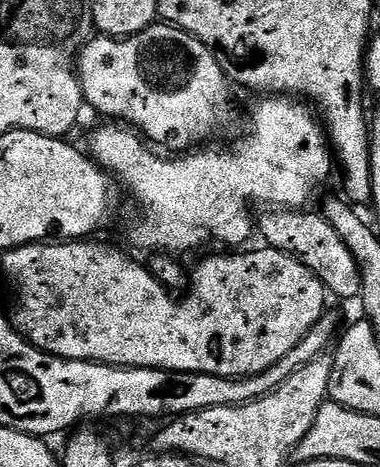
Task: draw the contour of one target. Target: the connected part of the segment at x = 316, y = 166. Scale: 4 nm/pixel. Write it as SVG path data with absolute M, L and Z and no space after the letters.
M268 95L256 105L256 110L252 113L252 133L248 133L240 142L237 143L236 149L208 149L212 147L200 147L195 151L185 152L183 155L176 155L171 161L168 157L159 157L155 153L157 150L139 132L133 131L131 128L125 127L120 123L104 123L100 130L92 137L91 156L101 169L108 170L113 174L121 186L125 190L128 189L136 196L136 201L140 204L140 209L144 214L141 215L141 225L137 227L136 233L140 236L140 245L147 251L159 251L165 255L184 255L180 253L188 253L191 249L200 249L203 245L208 245L211 241L217 241L220 245L228 245L224 247L240 247L244 240L251 233L254 233L254 213L248 210L248 204L253 201L256 205L264 205L260 207L279 207L282 209L299 209L303 210L304 205L316 193L316 188L331 175L332 169L334 173L334 157L330 152L330 142L326 136L325 130L322 128L321 122L318 120L317 114L303 100L289 99L284 95Z

